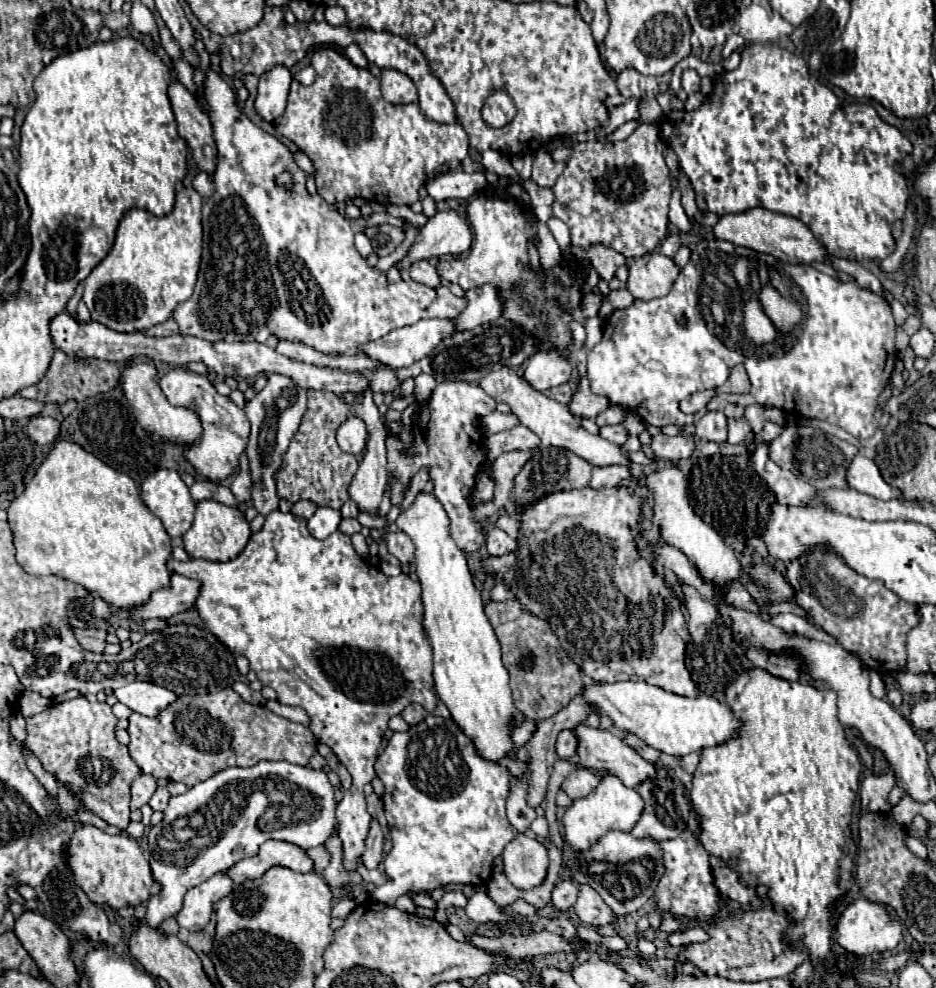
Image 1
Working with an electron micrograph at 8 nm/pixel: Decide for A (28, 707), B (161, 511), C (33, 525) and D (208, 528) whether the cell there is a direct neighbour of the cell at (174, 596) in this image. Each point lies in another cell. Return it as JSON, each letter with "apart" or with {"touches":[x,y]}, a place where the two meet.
{"A":"apart","B":"apart","C":{"touches":[151,593]},"D":"apart"}

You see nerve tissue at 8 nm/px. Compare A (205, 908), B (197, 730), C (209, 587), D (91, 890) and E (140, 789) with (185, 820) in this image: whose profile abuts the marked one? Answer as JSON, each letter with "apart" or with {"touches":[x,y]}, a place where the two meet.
{"A":{"touches":[197,885]},"B":{"touches":[248,766]},"C":{"touches":[336,819]},"D":{"touches":[152,879]},"E":"apart"}

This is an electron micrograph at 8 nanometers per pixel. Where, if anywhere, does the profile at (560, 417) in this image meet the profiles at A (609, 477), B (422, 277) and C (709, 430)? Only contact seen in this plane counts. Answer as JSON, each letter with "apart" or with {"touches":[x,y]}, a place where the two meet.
{"A":{"touches":[613,465]},"B":"apart","C":"apart"}

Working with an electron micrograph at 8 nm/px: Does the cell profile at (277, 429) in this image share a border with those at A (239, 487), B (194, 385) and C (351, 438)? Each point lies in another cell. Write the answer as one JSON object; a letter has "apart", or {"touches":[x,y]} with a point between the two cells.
{"A":{"touches":[249,478]},"B":{"touches":[249,430]},"C":"apart"}

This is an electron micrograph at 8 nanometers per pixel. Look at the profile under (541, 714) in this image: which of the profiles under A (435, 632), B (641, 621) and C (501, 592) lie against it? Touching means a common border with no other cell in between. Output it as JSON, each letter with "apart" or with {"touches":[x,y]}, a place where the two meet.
{"A":{"touches":[501,659]},"B":{"touches":[553,632]},"C":{"touches":[504,600]}}

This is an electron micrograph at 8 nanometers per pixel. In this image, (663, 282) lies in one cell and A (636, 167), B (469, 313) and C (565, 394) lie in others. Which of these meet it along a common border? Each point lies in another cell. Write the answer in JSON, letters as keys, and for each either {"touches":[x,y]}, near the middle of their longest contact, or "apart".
{"A":{"touches":[641,255]},"B":"apart","C":"apart"}

